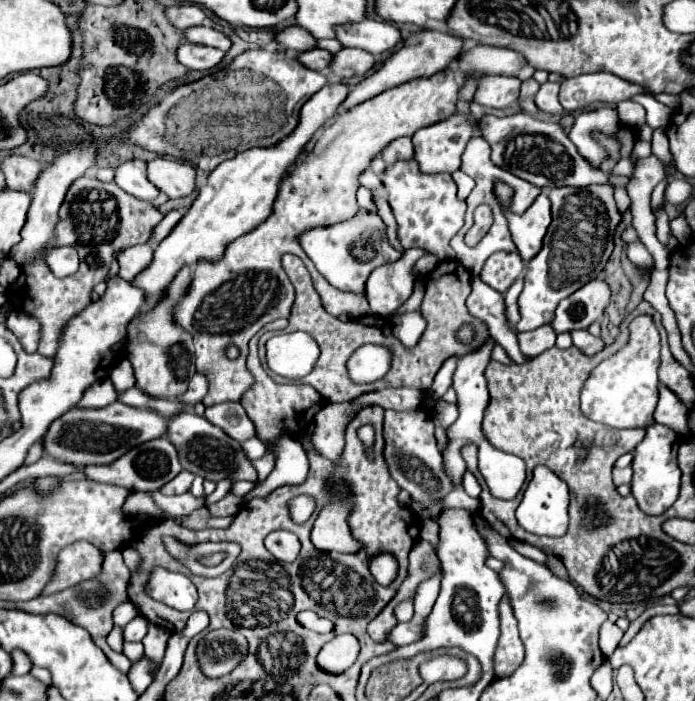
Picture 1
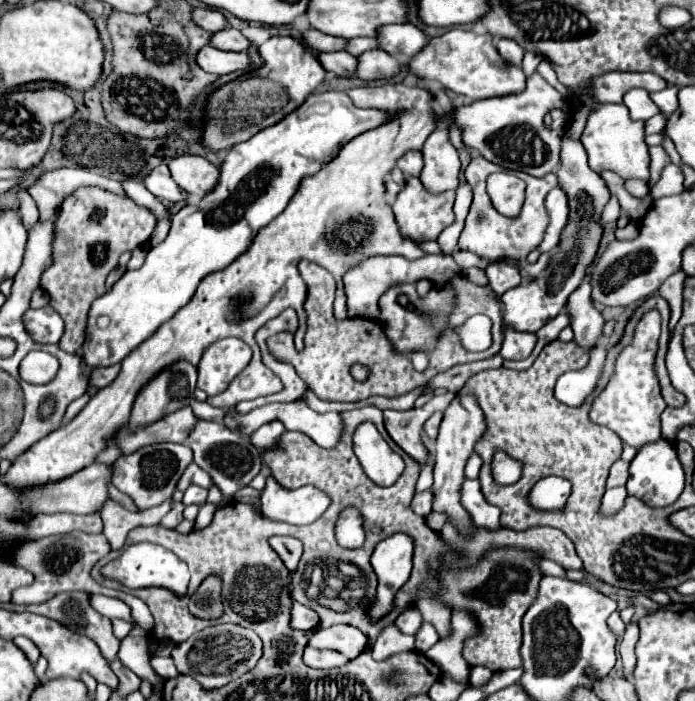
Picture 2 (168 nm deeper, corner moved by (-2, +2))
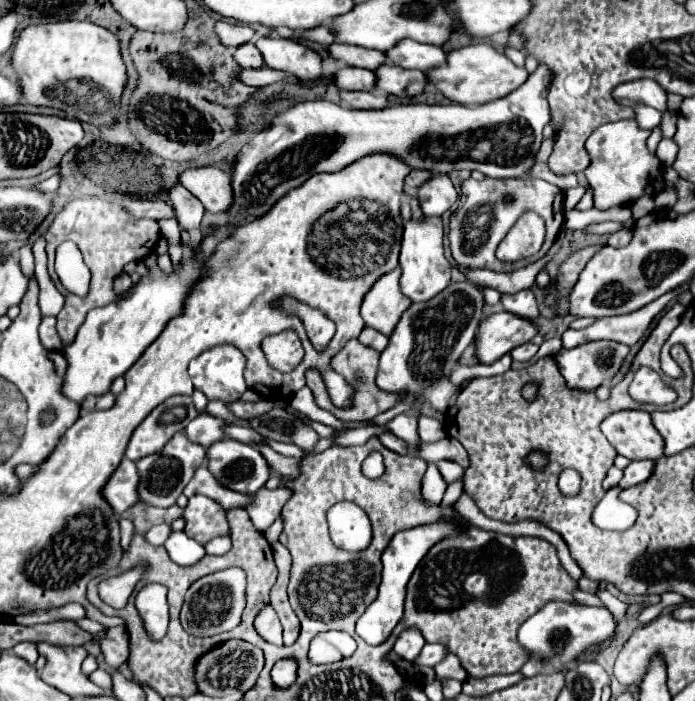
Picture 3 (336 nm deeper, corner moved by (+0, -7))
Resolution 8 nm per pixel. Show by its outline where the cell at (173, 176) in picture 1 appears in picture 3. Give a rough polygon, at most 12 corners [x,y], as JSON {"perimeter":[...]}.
{"perimeter":[[216,166],[186,168],[180,184],[208,212],[232,204],[230,174]]}

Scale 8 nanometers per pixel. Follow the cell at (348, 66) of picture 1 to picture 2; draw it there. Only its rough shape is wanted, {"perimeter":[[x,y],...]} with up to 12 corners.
{"perimeter":[[382,49],[358,57],[356,77],[390,79],[400,63]]}

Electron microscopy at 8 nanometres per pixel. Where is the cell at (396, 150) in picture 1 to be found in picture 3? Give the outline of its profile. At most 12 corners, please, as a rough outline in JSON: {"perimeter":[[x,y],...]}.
{"perimeter":[[414,168],[406,176],[408,188],[422,186],[432,172],[422,172]]}

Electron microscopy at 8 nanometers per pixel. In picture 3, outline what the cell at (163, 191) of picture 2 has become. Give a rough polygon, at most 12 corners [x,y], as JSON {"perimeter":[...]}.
{"perimeter":[[180,184],[168,200],[180,228],[198,228],[204,206]]}

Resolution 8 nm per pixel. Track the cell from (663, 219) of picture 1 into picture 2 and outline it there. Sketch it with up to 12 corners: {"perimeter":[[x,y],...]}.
{"perimeter":[[650,147],[648,185],[658,181],[662,169],[670,163],[662,147]]}

